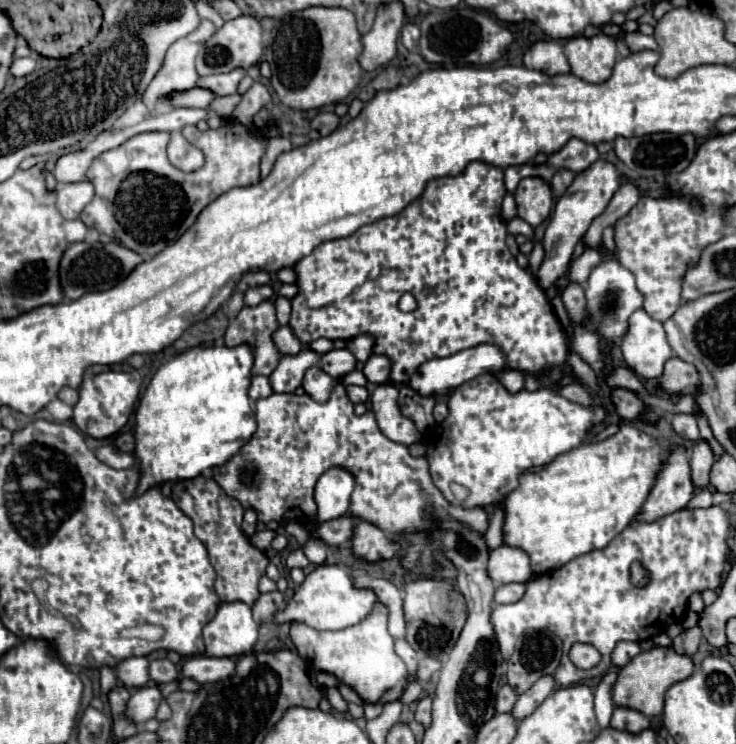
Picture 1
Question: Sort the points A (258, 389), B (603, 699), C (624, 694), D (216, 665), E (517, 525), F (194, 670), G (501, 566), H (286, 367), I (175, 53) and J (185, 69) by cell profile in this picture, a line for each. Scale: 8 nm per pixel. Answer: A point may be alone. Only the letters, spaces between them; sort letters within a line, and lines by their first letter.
A
B
C
D F
E
G
H
I J

